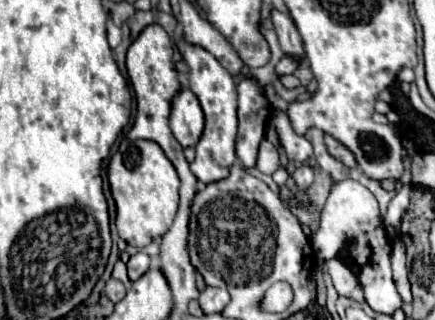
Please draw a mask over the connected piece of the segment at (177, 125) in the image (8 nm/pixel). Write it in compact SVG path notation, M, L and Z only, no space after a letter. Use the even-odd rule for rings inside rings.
M182 87L174 99L170 109L170 129L182 147L194 147L198 137L202 135L202 107L198 105L198 97L188 87Z

